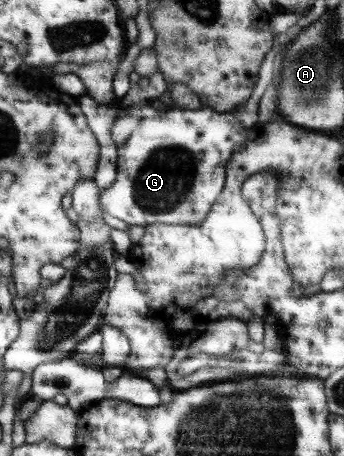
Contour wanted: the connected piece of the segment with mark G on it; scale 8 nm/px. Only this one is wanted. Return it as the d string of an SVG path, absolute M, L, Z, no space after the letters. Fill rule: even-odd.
M152 102L136 103L128 105L128 107L120 107L114 123L110 124L110 130L112 136L118 146L118 159L117 159L117 177L112 186L100 194L100 206L102 206L103 212L108 212L110 216L115 216L120 220L124 220L128 226L144 226L154 223L164 224L178 224L178 225L199 225L204 222L206 216L209 216L210 208L217 202L218 196L221 196L222 188L225 188L226 174L228 172L228 160L231 160L234 151L238 151L238 147L242 147L242 143L246 142L246 139L250 136L250 128L246 128L240 124L234 113L226 114L226 112L218 112L212 107L202 106L199 109L184 109L178 106L172 106L166 111L160 112L156 108L152 107Z

